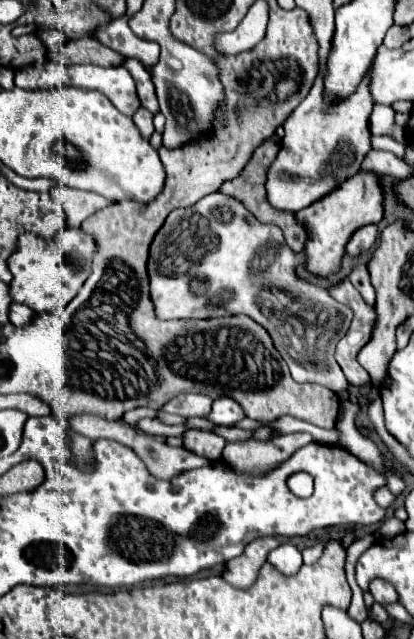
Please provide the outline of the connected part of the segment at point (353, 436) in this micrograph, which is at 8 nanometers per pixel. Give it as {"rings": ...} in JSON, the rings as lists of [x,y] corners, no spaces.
{"rings":[[[342,403],[340,405],[340,417],[338,417],[338,431],[340,431],[340,445],[344,449],[348,449],[352,455],[356,455],[358,459],[362,459],[364,463],[382,469],[382,459],[380,459],[380,449],[376,447],[374,441],[370,441],[368,437],[364,437],[356,425],[356,413],[358,413],[358,405],[356,403]]]}

